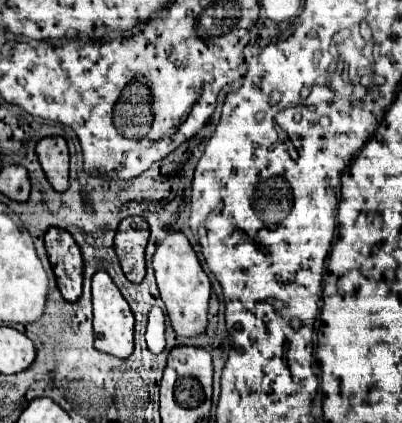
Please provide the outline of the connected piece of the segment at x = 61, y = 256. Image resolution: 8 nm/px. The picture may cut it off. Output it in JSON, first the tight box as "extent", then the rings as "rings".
{"extent":[45,227,83,301],"rings":[[[51,227],[45,233],[45,249],[63,299],[77,301],[83,283],[83,259],[75,239],[67,231]]]}

